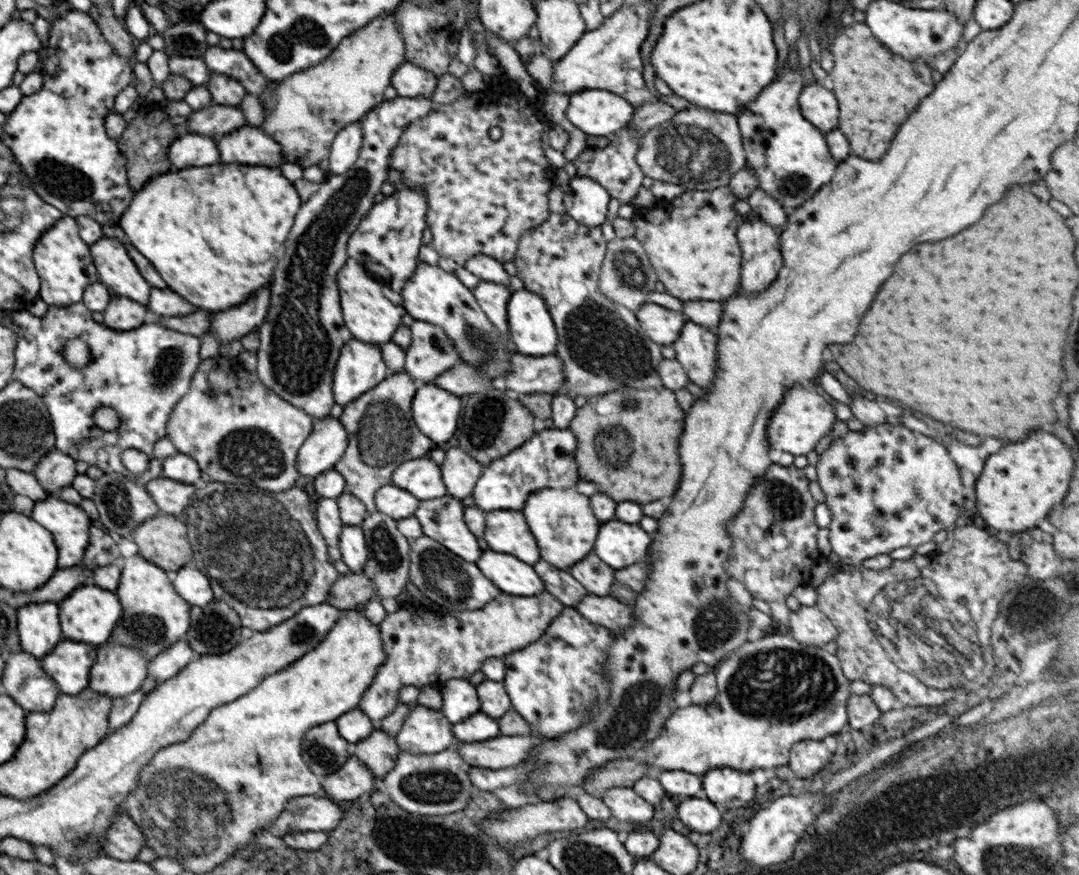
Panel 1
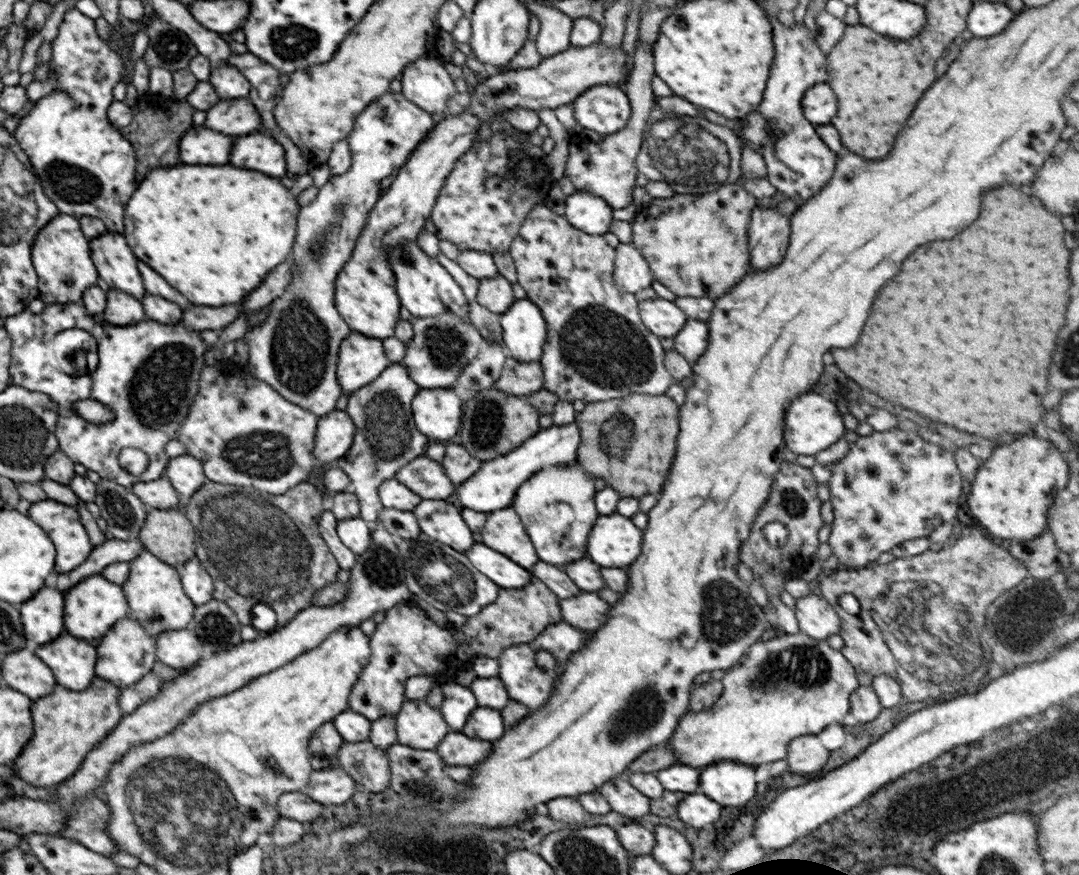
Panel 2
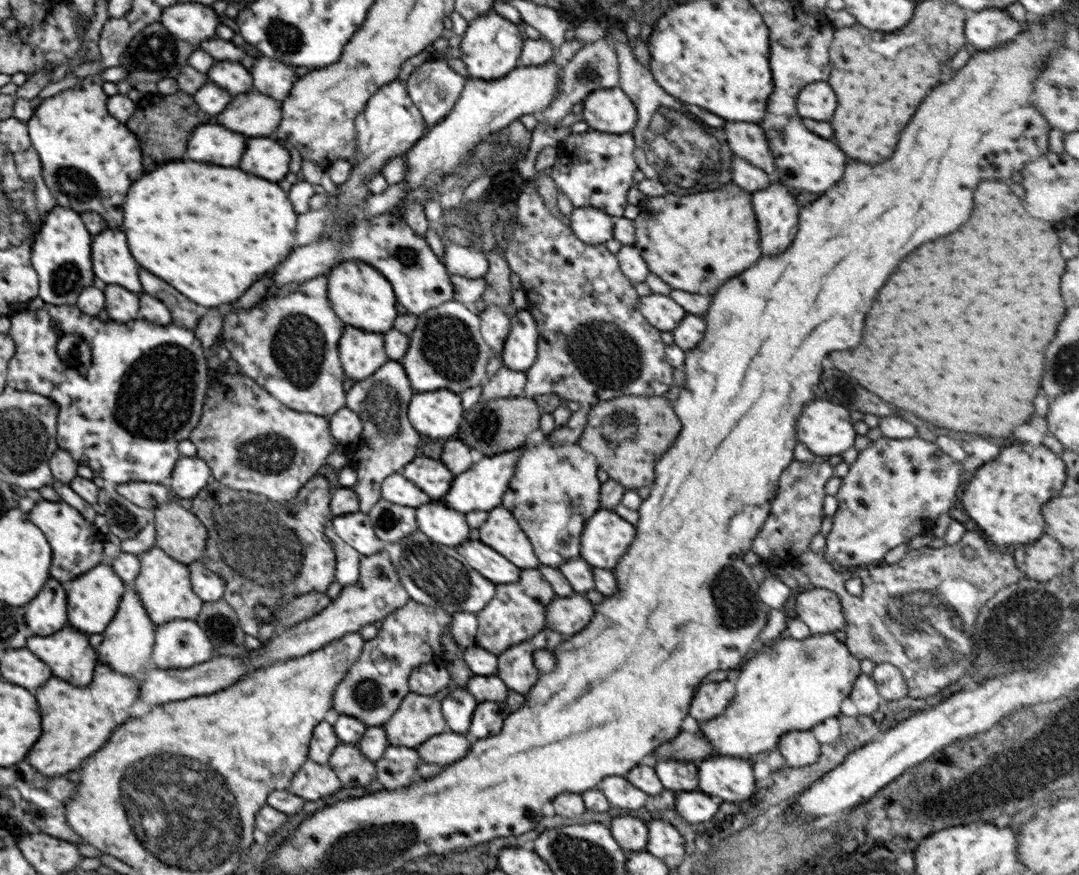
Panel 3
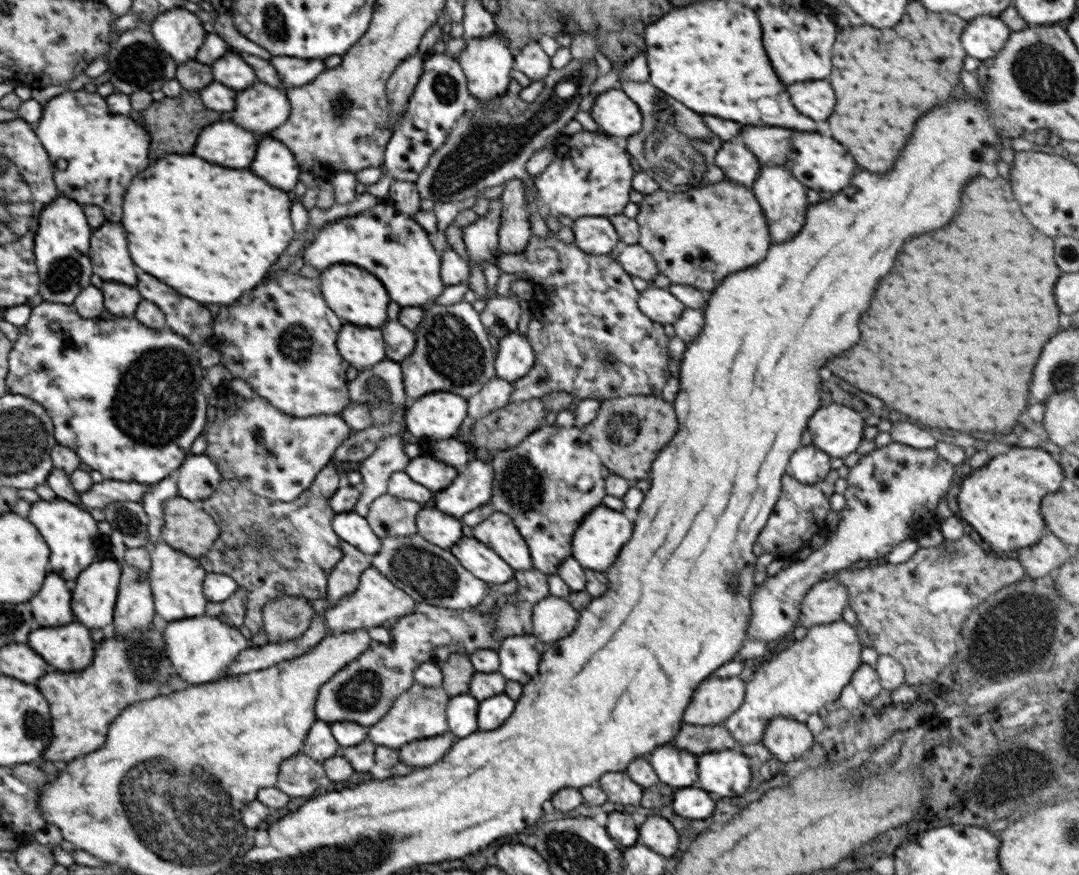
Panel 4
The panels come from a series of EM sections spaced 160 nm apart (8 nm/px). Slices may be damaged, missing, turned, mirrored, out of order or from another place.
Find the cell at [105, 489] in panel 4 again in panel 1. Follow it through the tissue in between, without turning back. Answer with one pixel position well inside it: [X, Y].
[171, 497]

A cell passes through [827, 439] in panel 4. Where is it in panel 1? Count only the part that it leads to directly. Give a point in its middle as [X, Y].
[805, 418]

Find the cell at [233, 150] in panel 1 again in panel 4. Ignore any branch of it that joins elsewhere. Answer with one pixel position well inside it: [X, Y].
[275, 163]

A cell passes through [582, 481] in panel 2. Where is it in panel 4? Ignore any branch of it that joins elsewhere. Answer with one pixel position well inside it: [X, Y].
[536, 484]

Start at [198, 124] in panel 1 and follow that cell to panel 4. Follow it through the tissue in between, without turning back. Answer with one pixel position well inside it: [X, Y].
[260, 109]

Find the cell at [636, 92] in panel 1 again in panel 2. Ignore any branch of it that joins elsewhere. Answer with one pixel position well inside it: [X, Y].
[367, 298]

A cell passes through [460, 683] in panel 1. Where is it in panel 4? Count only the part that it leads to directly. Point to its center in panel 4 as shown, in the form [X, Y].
[462, 711]

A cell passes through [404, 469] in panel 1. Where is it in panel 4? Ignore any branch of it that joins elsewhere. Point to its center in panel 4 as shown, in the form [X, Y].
[431, 474]

